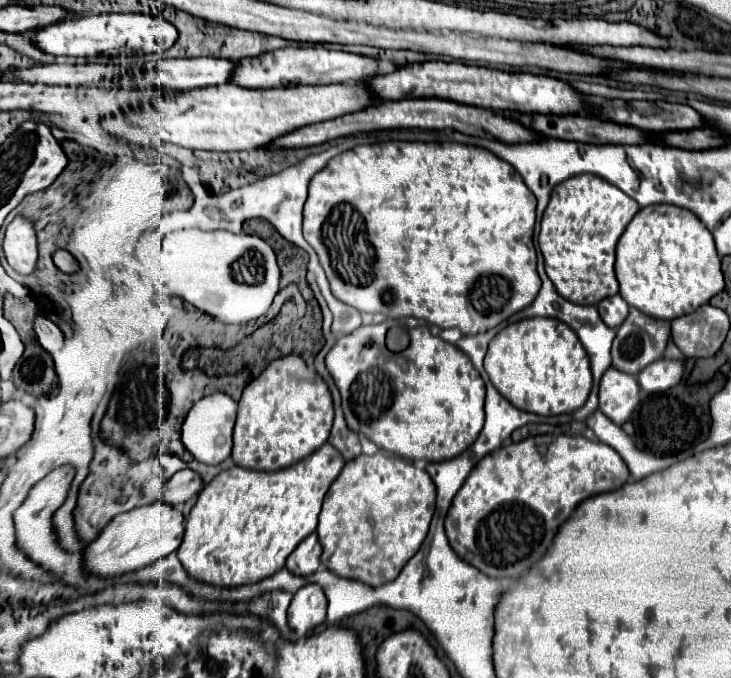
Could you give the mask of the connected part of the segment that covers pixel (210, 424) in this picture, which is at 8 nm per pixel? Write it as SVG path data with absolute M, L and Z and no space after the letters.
M214 393L194 403L182 425L182 443L194 455L196 461L206 465L218 465L226 457L230 457L236 409L238 409L238 403L224 393Z

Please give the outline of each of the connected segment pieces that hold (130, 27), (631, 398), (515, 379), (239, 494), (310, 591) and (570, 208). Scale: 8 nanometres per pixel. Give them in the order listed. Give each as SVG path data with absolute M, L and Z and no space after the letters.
M80 15L66 17L52 25L40 27L30 35L30 41L44 53L68 55L68 57L90 57L90 55L136 55L136 53L164 53L176 41L176 29L164 17L152 15Z
M608 367L608 373L604 373L604 377L600 379L598 409L616 425L622 425L632 415L640 401L638 391L640 389L636 377Z
M530 317L504 327L488 345L484 369L512 405L538 415L572 413L586 403L592 389L588 355L576 333L550 317Z
M326 443L314 455L282 471L260 473L242 467L222 471L202 489L198 503L190 511L190 517L186 521L186 535L180 543L180 549L176 551L180 563L184 565L184 569L188 569L188 573L192 573L192 577L196 577L196 581L214 587L232 589L264 581L264 577L272 577L272 573L284 569L288 555L300 545L300 541L304 541L308 535L316 531L322 499L332 481L340 475L342 467L344 467L342 455L330 443Z
M308 583L292 597L292 603L288 607L288 625L298 637L306 637L324 621L326 621L324 591L316 583Z
M574 175L560 185L554 187L550 195L550 203L544 211L542 225L540 225L540 251L544 255L544 265L550 281L554 283L556 291L580 305L596 305L604 297L612 297L618 293L618 281L614 275L614 261L616 261L616 243L620 235L624 233L626 225L632 221L632 217L638 213L638 203L628 197L624 191L620 191L616 185L610 185L608 181L596 177L596 175Z

